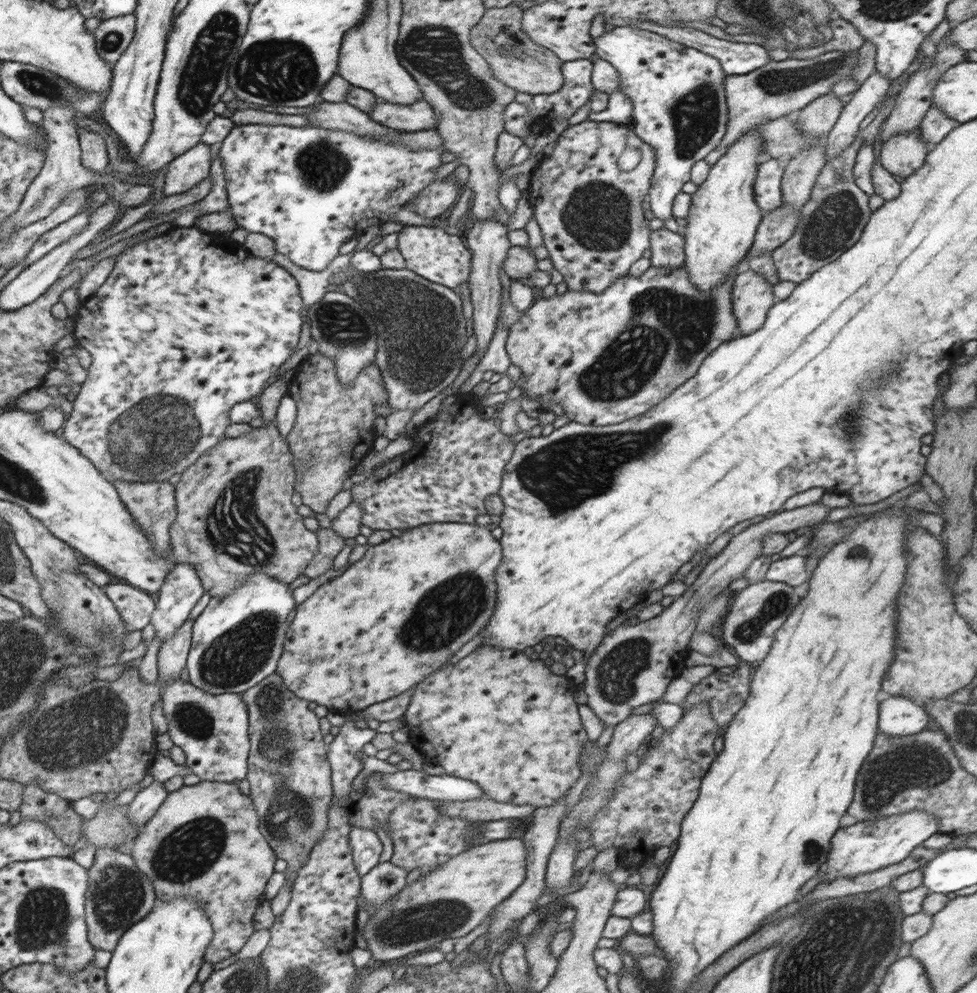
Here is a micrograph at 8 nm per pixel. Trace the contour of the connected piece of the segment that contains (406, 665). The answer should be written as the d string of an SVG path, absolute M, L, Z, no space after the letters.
M434 522L405 529L402 534L394 535L377 545L369 545L360 560L348 565L342 574L319 586L308 599L295 607L276 673L282 677L286 689L292 691L296 697L343 714L360 712L368 706L406 693L406 690L412 689L430 674L438 671L442 665L448 663L453 654L477 636L490 622L494 608L496 608L497 582L495 577L502 559L503 550L499 540L494 539L488 526L481 527L475 523Z

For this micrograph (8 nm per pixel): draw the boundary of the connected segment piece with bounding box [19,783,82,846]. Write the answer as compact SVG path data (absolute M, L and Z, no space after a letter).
M34 783L25 784L22 805L19 807L23 820L37 820L52 826L62 842L69 846L81 844L82 817L78 815L71 802L59 795L44 792Z

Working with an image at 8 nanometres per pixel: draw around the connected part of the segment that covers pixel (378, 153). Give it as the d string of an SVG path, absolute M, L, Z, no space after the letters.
M245 124L235 125L220 143L217 155L221 158L224 169L224 179L226 179L226 191L229 206L234 216L234 220L239 227L247 232L264 234L274 242L276 252L288 257L292 263L299 268L313 270L318 272L328 268L328 264L340 255L340 246L347 241L355 241L370 226L382 227L382 225L394 222L396 214L407 208L408 202L414 199L425 186L432 183L439 177L437 168L442 163L442 153L445 152L444 145L441 148L421 148L421 150L412 150L405 144L397 142L387 142L387 140L376 140L369 136L358 136L345 130L328 130L318 126L286 126L278 124Z

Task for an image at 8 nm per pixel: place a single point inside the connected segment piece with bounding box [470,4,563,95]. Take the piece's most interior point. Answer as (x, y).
(515, 59)

